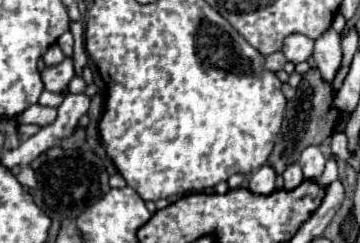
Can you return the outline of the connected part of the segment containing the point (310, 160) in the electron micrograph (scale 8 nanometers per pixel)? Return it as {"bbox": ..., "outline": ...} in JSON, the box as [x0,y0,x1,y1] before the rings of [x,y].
{"bbox":[298,147,326,181],"outline":[[[308,147],[308,149],[302,151],[298,163],[302,167],[302,173],[304,173],[304,179],[306,181],[318,181],[320,175],[322,175],[322,171],[324,171],[326,159],[320,153],[318,147]]]}

